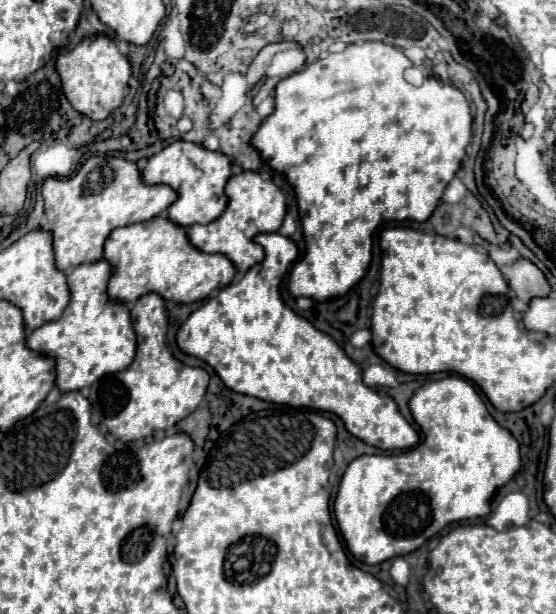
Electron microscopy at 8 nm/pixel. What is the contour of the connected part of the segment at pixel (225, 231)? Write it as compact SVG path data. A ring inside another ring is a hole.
M240 172L232 176L226 184L226 198L228 204L224 214L206 226L190 226L188 240L202 252L224 254L238 272L246 272L264 260L264 250L254 244L254 236L262 232L276 232L282 226L286 214L286 198L272 180L264 180L256 172Z

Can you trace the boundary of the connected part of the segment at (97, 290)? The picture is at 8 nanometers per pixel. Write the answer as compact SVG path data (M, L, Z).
M106 260L80 264L66 272L70 302L56 322L44 324L28 334L26 346L38 354L50 356L56 362L56 388L66 394L72 390L90 388L96 380L110 372L128 368L136 354L136 336L130 324L130 310L124 304L110 302L106 284L110 266Z

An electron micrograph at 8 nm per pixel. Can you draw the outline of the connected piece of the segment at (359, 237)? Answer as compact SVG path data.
M366 42L366 44L350 44L344 52L334 52L328 54L322 60L316 60L310 64L306 70L296 72L276 84L274 90L274 112L262 120L260 128L252 136L250 144L260 152L262 162L266 162L272 170L282 172L286 180L292 184L298 200L298 214L300 214L300 224L302 224L302 234L306 242L306 254L304 260L297 261L290 269L288 276L288 290L292 296L306 296L314 298L316 302L344 296L368 270L370 264L370 254L372 254L372 234L374 230L384 224L384 222L402 222L402 220L416 220L424 222L434 208L440 202L440 196L446 188L446 184L454 178L454 174L460 168L460 160L464 156L464 148L470 142L470 122L472 114L468 108L468 102L464 94L450 86L440 82L438 78L430 76L426 78L424 86L412 86L404 80L404 70L410 66L410 60L396 50L394 46L382 44L382 42Z

